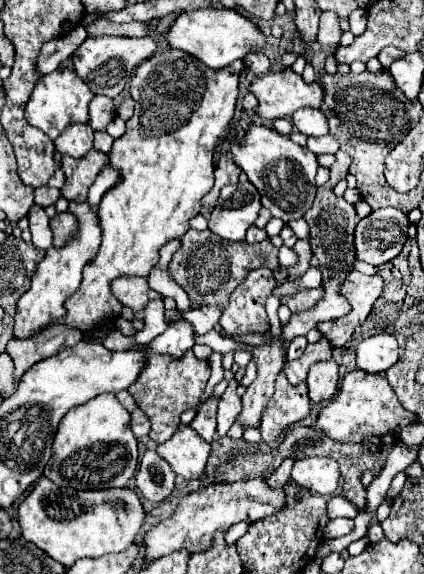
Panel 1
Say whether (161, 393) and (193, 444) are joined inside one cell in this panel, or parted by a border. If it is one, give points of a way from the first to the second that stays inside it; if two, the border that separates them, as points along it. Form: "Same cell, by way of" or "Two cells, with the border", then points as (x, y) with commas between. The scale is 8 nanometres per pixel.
Two cells, with the border (154, 445), (165, 443), (165, 441), (171, 439), (171, 437), (175, 434), (175, 431), (177, 431), (177, 429), (179, 429), (179, 427), (182, 424)

